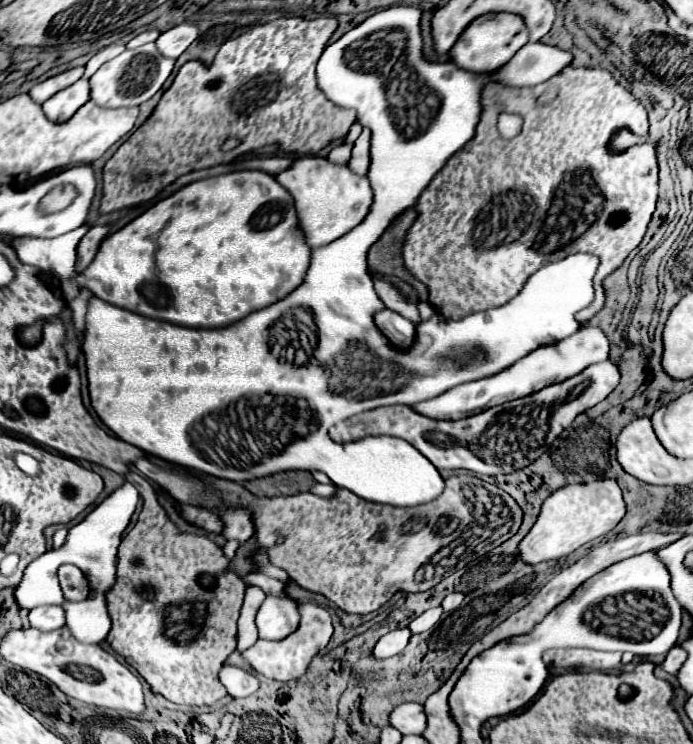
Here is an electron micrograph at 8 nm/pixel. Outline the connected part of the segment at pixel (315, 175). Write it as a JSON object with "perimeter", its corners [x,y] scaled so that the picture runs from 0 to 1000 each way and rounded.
{"perimeter":[[[430,211],[418,222],[418,227],[398,235],[398,241],[413,249],[413,254],[424,265],[433,305],[439,310],[442,327],[450,335],[473,329],[508,310],[525,297],[534,284],[534,276],[540,273],[540,257],[528,235],[514,235],[502,222],[479,219],[470,211]]]}

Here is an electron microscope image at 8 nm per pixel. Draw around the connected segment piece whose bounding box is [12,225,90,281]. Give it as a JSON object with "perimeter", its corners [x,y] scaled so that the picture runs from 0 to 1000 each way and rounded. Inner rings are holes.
{"perimeter":[[[118,302],[101,313],[78,319],[78,321],[26,319],[17,324],[17,332],[23,335],[26,348],[32,353],[55,359],[61,364],[72,364],[92,378],[104,378],[113,370],[110,332],[127,310],[130,310],[130,302]]]}

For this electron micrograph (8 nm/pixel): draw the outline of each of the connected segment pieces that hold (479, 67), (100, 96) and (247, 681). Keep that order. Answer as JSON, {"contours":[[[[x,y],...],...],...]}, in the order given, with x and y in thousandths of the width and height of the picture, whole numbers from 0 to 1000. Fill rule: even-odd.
{"contours":[[[[704,17],[693,20],[681,28],[681,34],[664,47],[658,60],[649,69],[649,79],[681,98],[713,98],[722,90],[727,90],[742,71],[762,58],[762,39],[753,28],[753,23],[742,17]]],[[[222,58],[205,60],[202,66],[185,66],[176,74],[170,74],[167,79],[147,87],[147,93],[130,106],[130,120],[133,120],[130,130],[139,141],[150,141],[150,144],[202,141],[234,120],[234,114],[240,112],[240,106],[245,103],[248,93],[251,93],[251,85],[254,85],[254,79],[234,77]]],[[[323,897],[317,902],[317,918],[326,923],[329,934],[335,937],[358,937],[372,926],[372,913],[367,905],[341,897]]]]}

